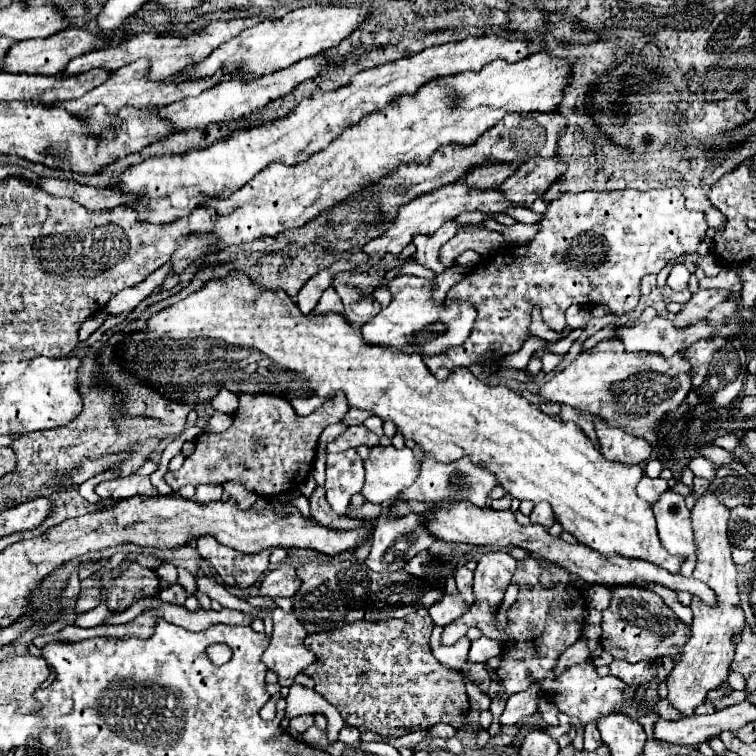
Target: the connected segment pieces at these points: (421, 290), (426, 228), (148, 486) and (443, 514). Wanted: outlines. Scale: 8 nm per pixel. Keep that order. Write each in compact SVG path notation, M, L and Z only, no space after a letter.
M401 275L401 277L393 277L387 288L393 295L391 303L383 307L369 323L361 325L361 337L365 343L429 357L429 355L441 355L441 351L461 345L469 337L473 329L473 321L477 317L475 309L463 301L455 301L449 307L447 305L437 307L431 299L433 281Z
M457 181L457 183L451 183L451 185L445 185L437 191L431 191L431 193L425 193L425 195L419 195L415 199L411 199L407 205L399 207L399 213L397 217L393 219L393 225L377 239L369 241L363 251L369 253L369 261L367 263L361 263L359 269L365 269L365 267L371 267L375 265L385 253L393 253L393 255L399 255L405 245L409 245L413 241L413 235L421 233L421 235L431 235L435 233L445 221L449 219L455 219L457 215L465 213L465 211L485 211L485 213L503 213L505 209L509 209L511 203L507 199L503 199L503 195L499 195L499 191L495 189L487 189L487 191L477 191L477 189L467 189L463 181Z
M129 475L129 477L119 477L113 481L103 481L95 487L95 493L101 499L109 499L109 505L119 501L119 499L127 499L127 497L155 497L157 495L157 487L149 481L149 477L143 475Z
M409 501L409 503L399 503L397 507L399 515L407 515L407 513L427 513L427 527L429 531L443 541L449 543L469 543L469 545L489 545L489 547L499 547L509 551L511 547L523 547L529 553L535 553L539 557L543 557L545 561L557 563L561 567L565 567L567 571L579 575L583 581L587 583L597 583L597 585L633 585L637 579L645 579L651 583L659 583L671 591L687 591L693 597L699 597L703 603L707 603L709 607L715 605L715 591L711 591L711 587L707 587L705 583L699 583L693 577L683 577L679 573L671 573L663 567L657 567L653 563L647 563L643 559L629 559L629 557L621 557L621 555L611 555L611 557L603 557L599 553L595 553L591 547L583 545L583 543L567 543L561 537L549 535L547 529L543 525L519 525L515 521L513 511L493 511L491 507L475 507L471 503L457 503L451 507L439 507L439 509L431 509L427 507L427 503L417 503L417 501Z

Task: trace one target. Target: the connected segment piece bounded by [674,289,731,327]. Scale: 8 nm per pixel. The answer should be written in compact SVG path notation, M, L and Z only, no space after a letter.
M701 289L686 304L682 305L674 319L675 325L686 327L693 323L693 319L707 317L711 313L711 309L715 309L719 303L723 303L729 295L731 295L731 291L727 291L727 289Z

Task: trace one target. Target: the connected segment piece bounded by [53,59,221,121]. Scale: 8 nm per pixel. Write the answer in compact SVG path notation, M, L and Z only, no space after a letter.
M139 59L139 61L131 63L131 65L125 65L125 67L117 69L117 71L113 71L113 73L109 75L109 79L107 79L103 85L91 89L91 91L85 93L81 99L75 99L75 101L61 101L61 103L55 103L53 107L61 107L61 109L65 109L67 113L75 115L77 119L83 119L83 121L85 121L85 119L87 119L87 111L89 111L91 107L99 105L99 103L105 105L109 113L117 113L117 111L123 109L123 107L157 109L157 107L175 103L175 101L179 101L179 99L185 99L185 97L189 97L189 95L199 95L201 91L211 89L211 87L213 87L215 83L219 83L219 81L221 81L221 75L219 75L219 73L217 73L215 77L211 77L211 79L193 79L193 81L185 81L185 83L181 83L181 85L169 85L169 81L149 81L149 79L147 79L147 59Z

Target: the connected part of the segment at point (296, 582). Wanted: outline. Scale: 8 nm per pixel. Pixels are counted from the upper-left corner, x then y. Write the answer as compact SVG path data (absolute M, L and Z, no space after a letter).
M281 563L277 569L269 571L259 585L259 593L267 597L293 597L301 587L301 579L295 569L287 563Z

